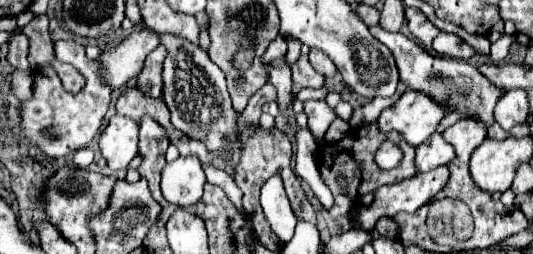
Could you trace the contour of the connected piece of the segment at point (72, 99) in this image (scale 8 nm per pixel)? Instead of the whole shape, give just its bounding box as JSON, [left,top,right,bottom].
[18,41,110,159]

